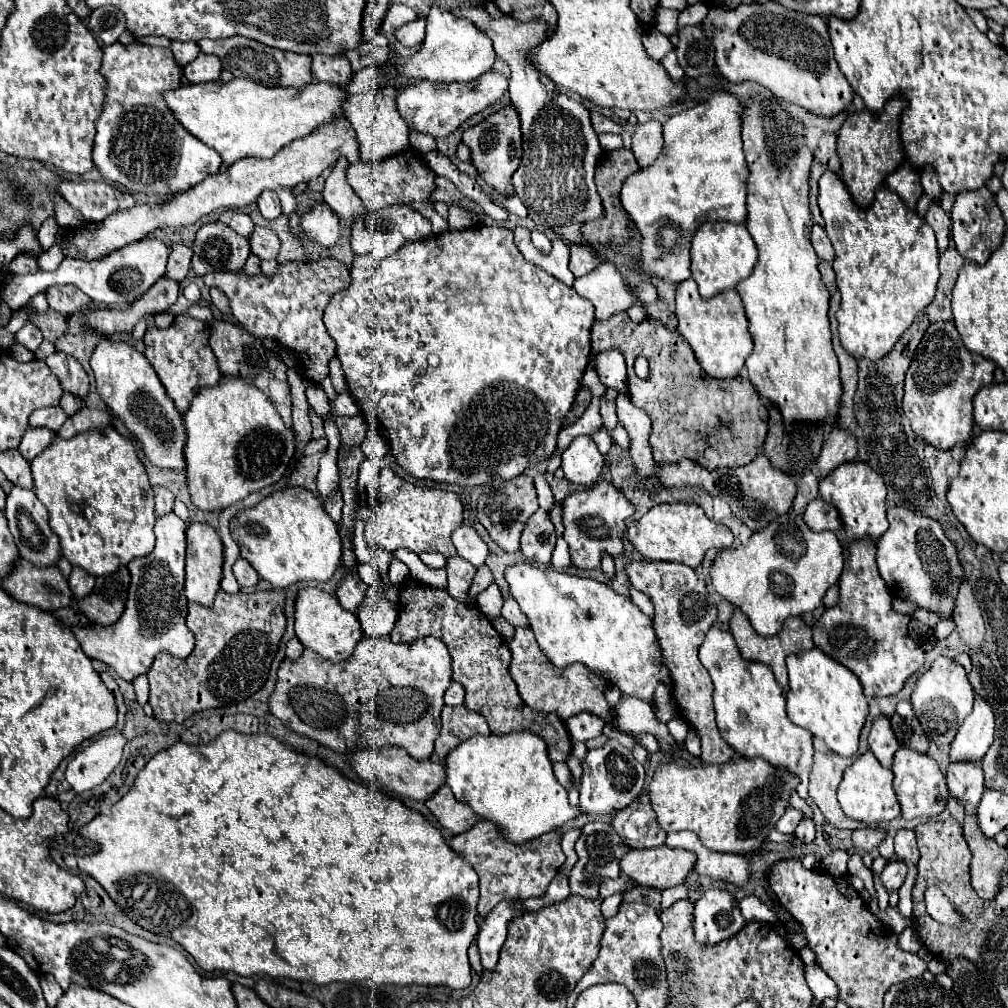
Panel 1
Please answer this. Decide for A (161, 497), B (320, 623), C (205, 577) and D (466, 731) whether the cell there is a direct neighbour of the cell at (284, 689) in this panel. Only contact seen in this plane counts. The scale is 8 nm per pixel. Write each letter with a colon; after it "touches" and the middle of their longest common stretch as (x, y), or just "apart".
A: apart
B: touches (331, 661)
C: apart
D: touches (440, 728)

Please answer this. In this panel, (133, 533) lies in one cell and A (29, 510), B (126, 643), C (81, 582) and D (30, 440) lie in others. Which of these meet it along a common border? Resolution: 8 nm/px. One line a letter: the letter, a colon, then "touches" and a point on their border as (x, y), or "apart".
A: touches (48, 520)
B: touches (153, 547)
C: touches (84, 570)
D: touches (43, 449)

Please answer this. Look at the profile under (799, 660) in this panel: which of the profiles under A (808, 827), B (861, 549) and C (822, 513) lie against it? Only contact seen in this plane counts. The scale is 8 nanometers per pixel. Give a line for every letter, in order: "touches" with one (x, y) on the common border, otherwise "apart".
A: apart
B: touches (846, 667)
C: apart

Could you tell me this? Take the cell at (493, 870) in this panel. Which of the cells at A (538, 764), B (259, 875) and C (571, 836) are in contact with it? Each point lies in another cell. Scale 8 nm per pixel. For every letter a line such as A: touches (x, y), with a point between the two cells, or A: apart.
A: touches (513, 841)
B: touches (474, 871)
C: touches (563, 852)

